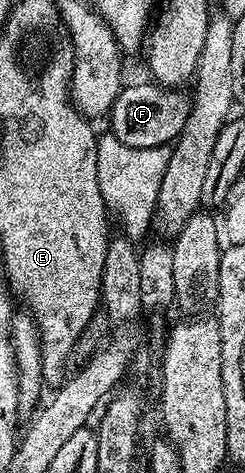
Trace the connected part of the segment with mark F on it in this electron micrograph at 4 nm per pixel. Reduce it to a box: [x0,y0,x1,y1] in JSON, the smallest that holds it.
[110,82,192,149]

